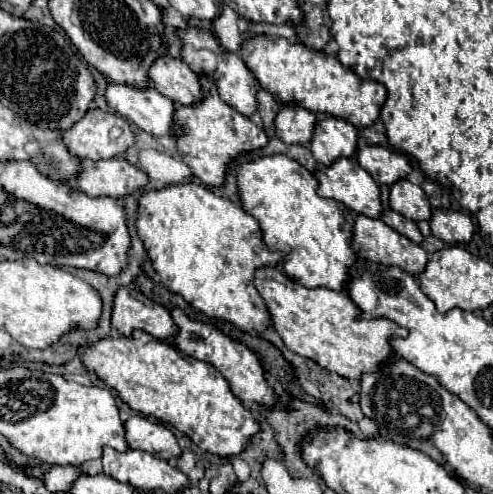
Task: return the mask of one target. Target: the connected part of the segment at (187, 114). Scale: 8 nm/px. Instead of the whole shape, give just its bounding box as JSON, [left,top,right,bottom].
[172,77,268,187]

